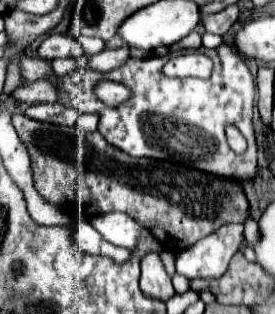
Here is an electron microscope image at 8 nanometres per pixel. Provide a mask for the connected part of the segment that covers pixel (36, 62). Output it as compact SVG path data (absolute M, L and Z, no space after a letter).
M24 57L20 61L20 71L26 81L38 81L38 79L50 79L54 77L52 63L46 59L34 59L34 57Z

